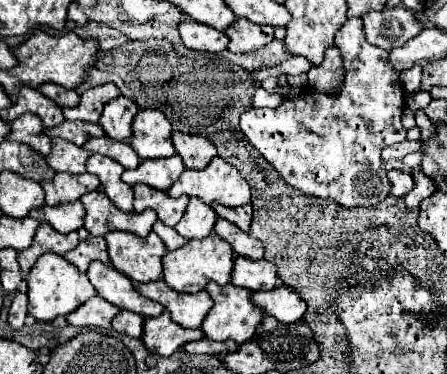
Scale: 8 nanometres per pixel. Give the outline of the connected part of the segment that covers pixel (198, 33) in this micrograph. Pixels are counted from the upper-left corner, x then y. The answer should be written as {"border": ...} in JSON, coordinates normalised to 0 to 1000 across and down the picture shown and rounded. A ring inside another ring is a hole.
{"border":[[[414,53],[400,64],[400,86],[409,102],[409,118],[423,134],[445,134],[445,139],[494,139],[508,128],[512,102],[503,96],[503,86],[477,80],[472,70],[432,59],[432,53]]]}

